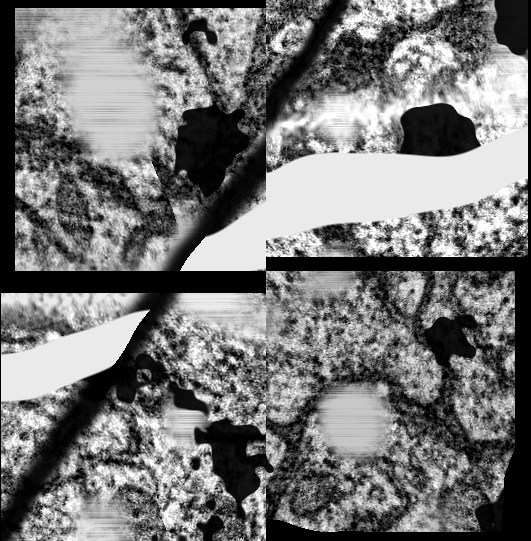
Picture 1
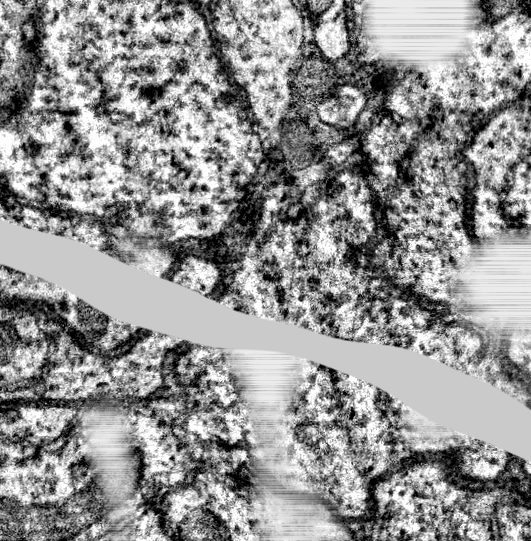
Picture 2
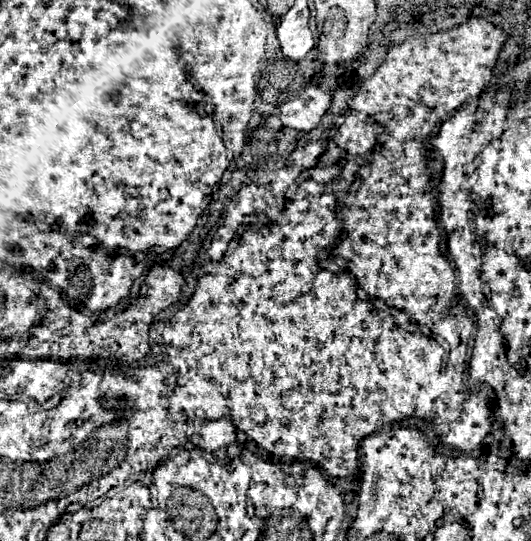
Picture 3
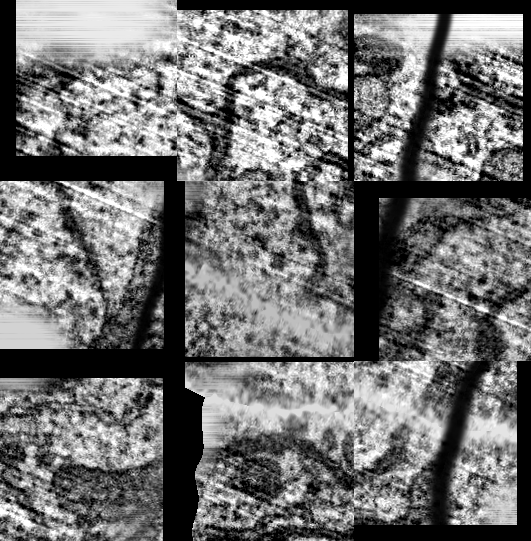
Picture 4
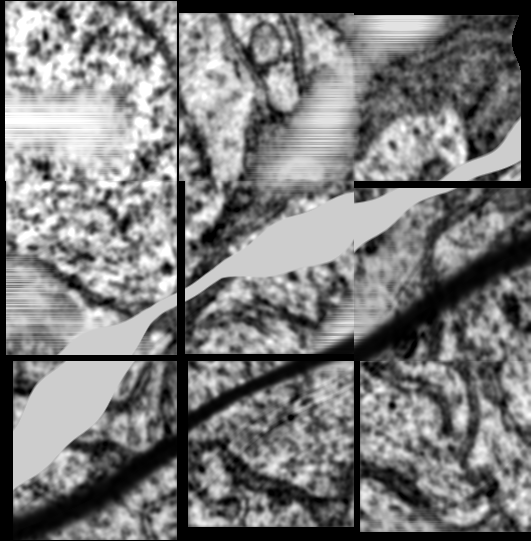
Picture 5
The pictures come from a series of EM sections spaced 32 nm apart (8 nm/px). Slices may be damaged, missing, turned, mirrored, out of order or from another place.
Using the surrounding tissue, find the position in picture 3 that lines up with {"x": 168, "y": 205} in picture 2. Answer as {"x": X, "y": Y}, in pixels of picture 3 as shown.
{"x": 135, "y": 208}

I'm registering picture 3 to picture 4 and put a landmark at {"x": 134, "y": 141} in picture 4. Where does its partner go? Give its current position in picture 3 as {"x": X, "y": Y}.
{"x": 45, "y": 176}

